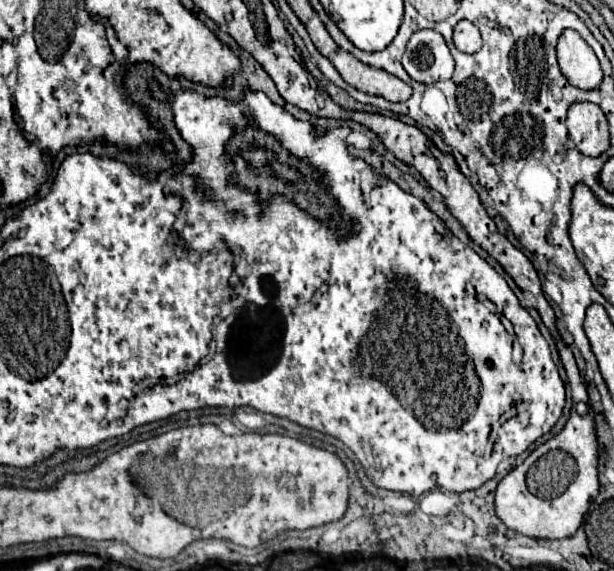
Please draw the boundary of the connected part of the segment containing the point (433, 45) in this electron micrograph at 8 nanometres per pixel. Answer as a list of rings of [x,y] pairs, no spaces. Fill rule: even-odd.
[[[416,30],[408,40],[402,66],[412,80],[432,84],[452,78],[454,58],[436,30]]]

